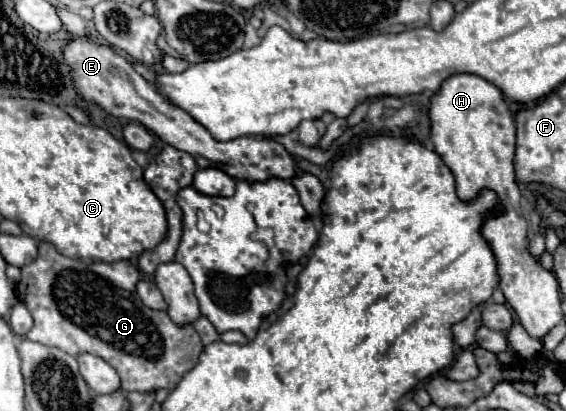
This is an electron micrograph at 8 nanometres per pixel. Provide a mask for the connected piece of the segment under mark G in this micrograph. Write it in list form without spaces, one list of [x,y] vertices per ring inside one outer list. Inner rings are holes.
[[[40,243],[36,261],[22,267],[22,279],[18,283],[18,297],[34,317],[34,325],[26,333],[26,337],[30,341],[58,347],[68,355],[92,353],[102,357],[118,371],[124,391],[142,393],[150,393],[156,389],[172,391],[182,379],[182,375],[198,363],[198,357],[204,351],[204,347],[192,325],[178,327],[170,321],[166,311],[154,311],[146,305],[138,305],[142,303],[140,297],[136,295],[136,283],[140,281],[140,277],[142,277],[140,271],[130,261],[88,265],[82,263],[80,259],[60,255],[52,243]]]

